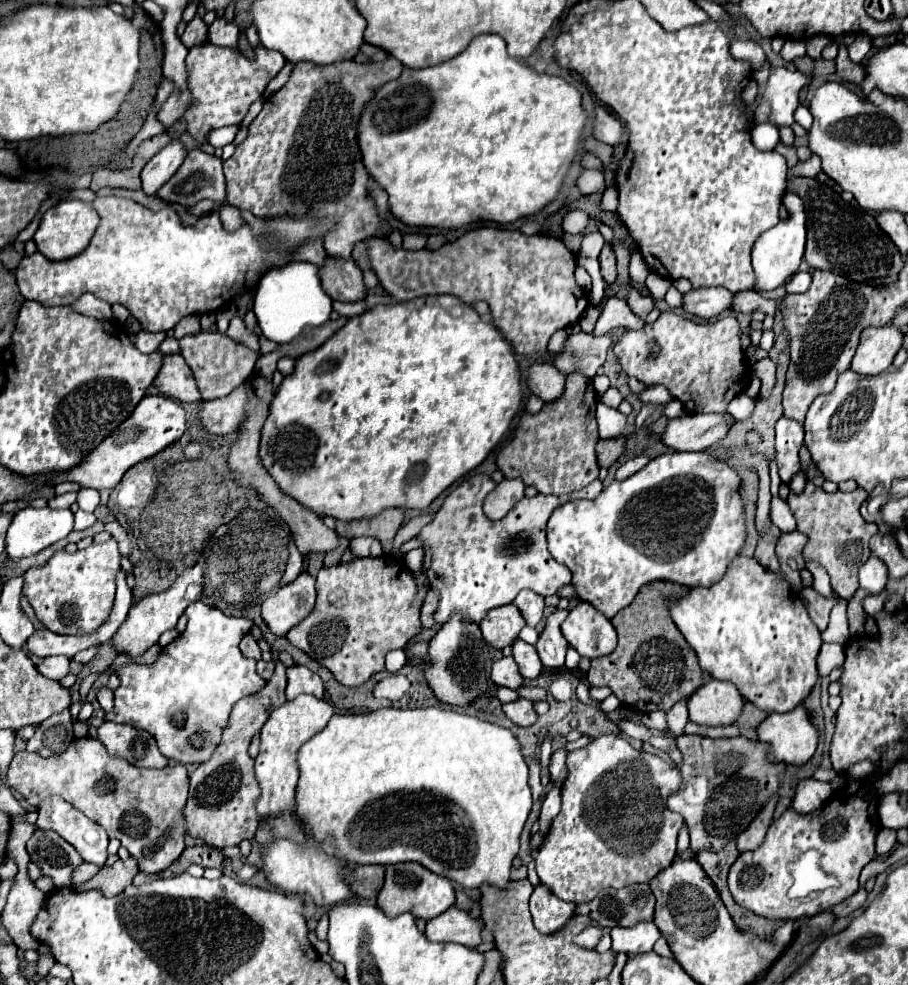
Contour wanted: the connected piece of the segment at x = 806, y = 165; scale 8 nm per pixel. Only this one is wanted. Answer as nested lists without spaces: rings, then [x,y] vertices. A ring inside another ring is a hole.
[[[811,156],[809,160],[799,162],[799,164],[791,170],[791,174],[789,174],[789,176],[809,176],[809,178],[815,178],[819,170],[821,170],[821,158]]]

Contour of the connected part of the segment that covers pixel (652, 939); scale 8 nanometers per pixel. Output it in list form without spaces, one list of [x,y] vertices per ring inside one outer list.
[[[645,920],[637,922],[631,928],[621,928],[621,926],[611,928],[613,950],[625,952],[625,954],[649,952],[659,936],[661,936],[661,932],[655,926],[655,922],[645,922]]]

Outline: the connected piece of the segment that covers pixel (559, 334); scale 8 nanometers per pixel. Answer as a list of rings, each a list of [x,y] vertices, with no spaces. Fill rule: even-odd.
[[[565,329],[558,330],[549,340],[548,350],[554,353],[560,352],[567,338],[568,334],[565,332]]]

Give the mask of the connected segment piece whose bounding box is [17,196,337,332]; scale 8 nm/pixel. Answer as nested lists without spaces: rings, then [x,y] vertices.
[[[97,196],[93,200],[93,208],[97,210],[101,222],[87,250],[65,262],[51,262],[39,252],[25,256],[17,268],[19,290],[25,300],[35,300],[43,306],[67,306],[73,304],[81,294],[91,292],[109,304],[119,302],[127,306],[129,312],[141,322],[145,332],[167,332],[189,314],[205,314],[223,308],[235,298],[237,292],[253,290],[267,268],[283,266],[289,262],[291,254],[311,240],[323,240],[325,232],[337,224],[333,218],[317,220],[315,216],[273,216],[263,218],[265,230],[263,234],[255,236],[251,224],[247,222],[241,228],[229,232],[223,226],[219,214],[207,214],[191,226],[181,226],[179,216],[171,208],[151,212],[141,204],[119,196]]]

